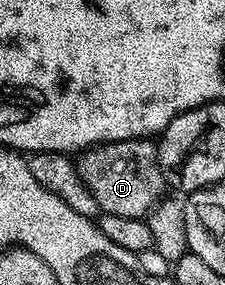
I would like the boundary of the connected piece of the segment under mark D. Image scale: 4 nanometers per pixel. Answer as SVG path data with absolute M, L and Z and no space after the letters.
M131 138L121 142L105 142L99 146L93 146L79 155L78 165L84 183L90 188L90 192L94 192L94 200L98 200L103 213L147 219L152 209L165 197L164 173L158 160L157 143L152 138Z

